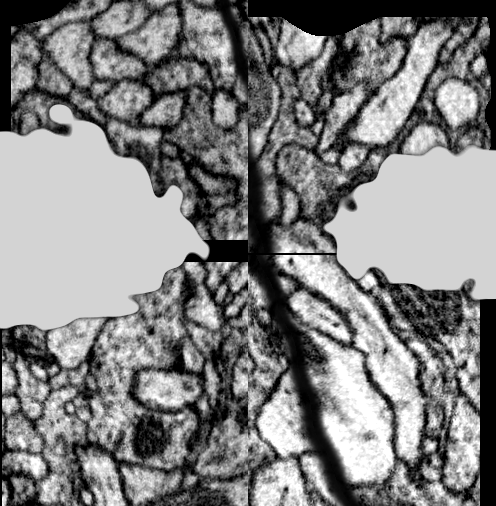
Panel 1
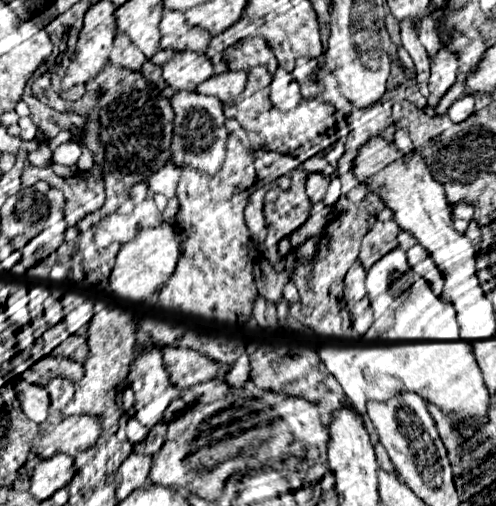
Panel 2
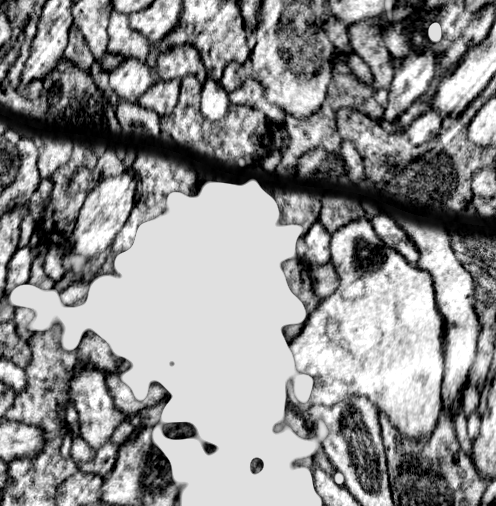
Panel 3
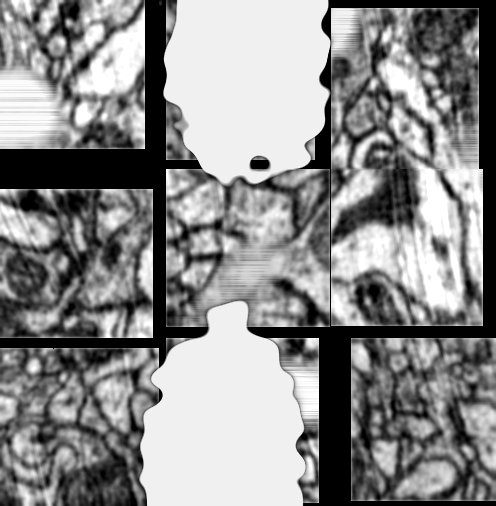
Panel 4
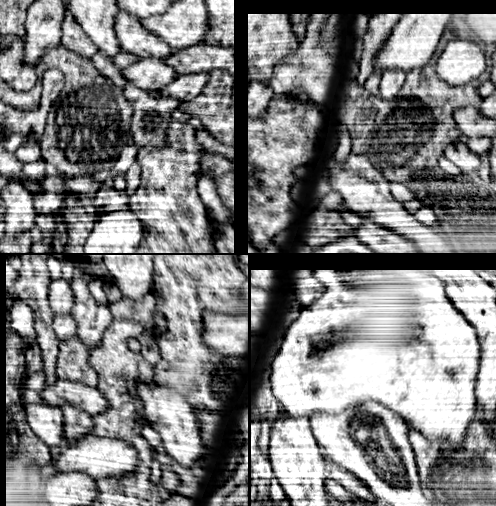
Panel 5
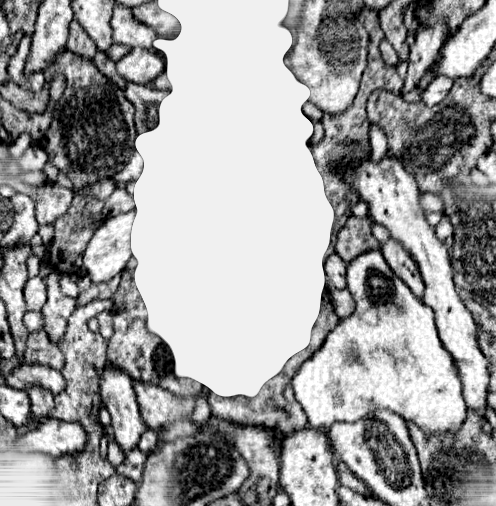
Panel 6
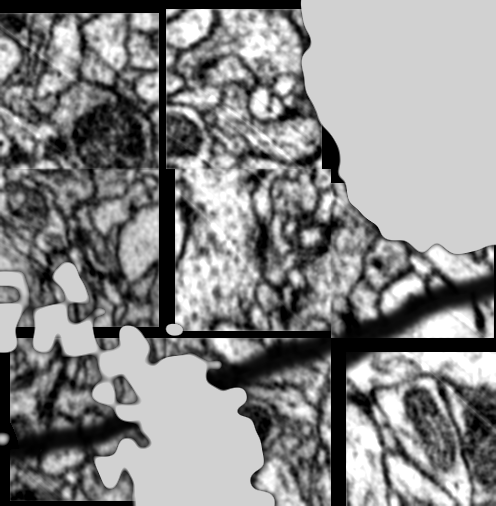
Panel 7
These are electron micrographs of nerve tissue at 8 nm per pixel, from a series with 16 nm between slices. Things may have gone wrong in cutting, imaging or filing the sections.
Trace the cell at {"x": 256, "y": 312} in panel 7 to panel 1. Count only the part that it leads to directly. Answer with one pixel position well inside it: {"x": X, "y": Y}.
{"x": 191, "y": 360}

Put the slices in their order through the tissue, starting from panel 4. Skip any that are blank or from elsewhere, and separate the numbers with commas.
4, 5, 1, 6, 3, 2, 7

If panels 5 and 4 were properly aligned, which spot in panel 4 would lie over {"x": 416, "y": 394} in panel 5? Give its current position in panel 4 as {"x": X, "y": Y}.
{"x": 412, "y": 265}

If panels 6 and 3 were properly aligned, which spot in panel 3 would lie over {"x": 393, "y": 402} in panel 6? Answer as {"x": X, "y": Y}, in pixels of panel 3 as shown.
{"x": 372, "y": 390}

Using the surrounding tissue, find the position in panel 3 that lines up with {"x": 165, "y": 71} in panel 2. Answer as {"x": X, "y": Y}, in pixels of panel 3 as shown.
{"x": 111, "y": 78}

